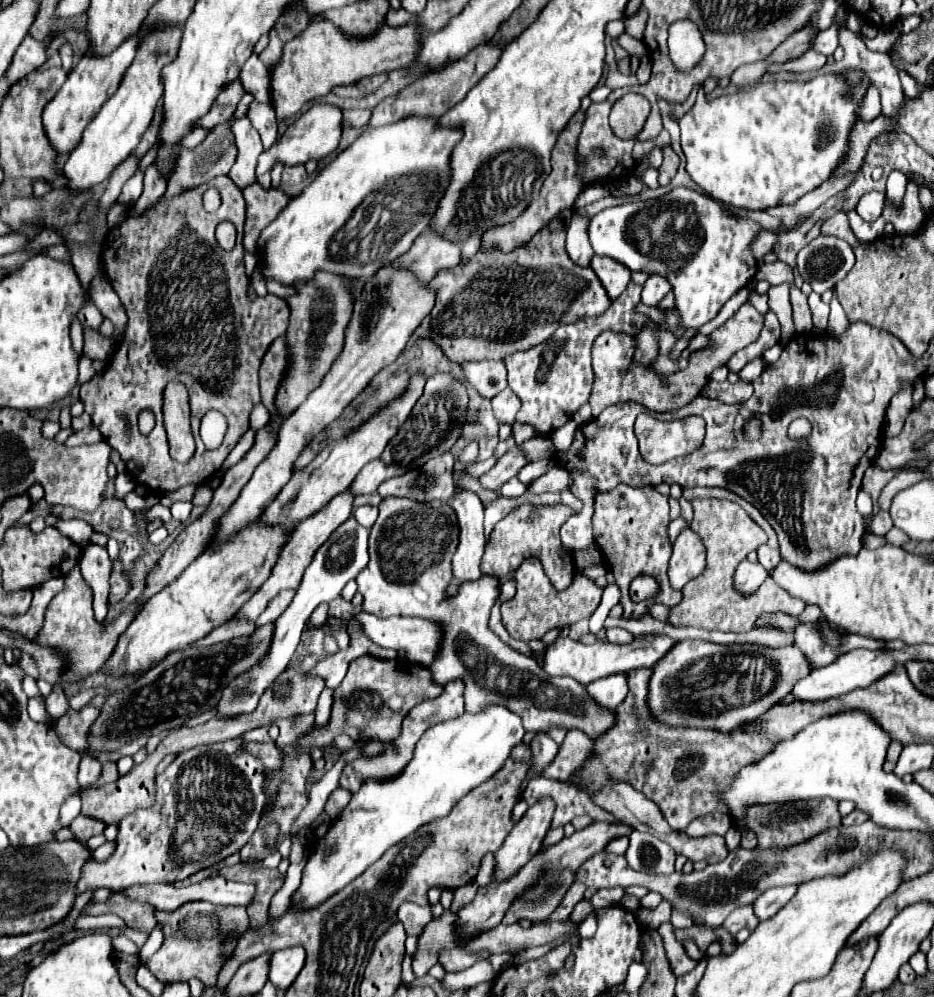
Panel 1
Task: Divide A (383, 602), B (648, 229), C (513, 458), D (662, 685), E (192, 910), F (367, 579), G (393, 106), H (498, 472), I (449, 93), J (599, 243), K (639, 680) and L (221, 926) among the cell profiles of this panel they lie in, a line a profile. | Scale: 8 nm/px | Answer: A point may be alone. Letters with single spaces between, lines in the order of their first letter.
A F
B J
C H
D
E L
G I
K

